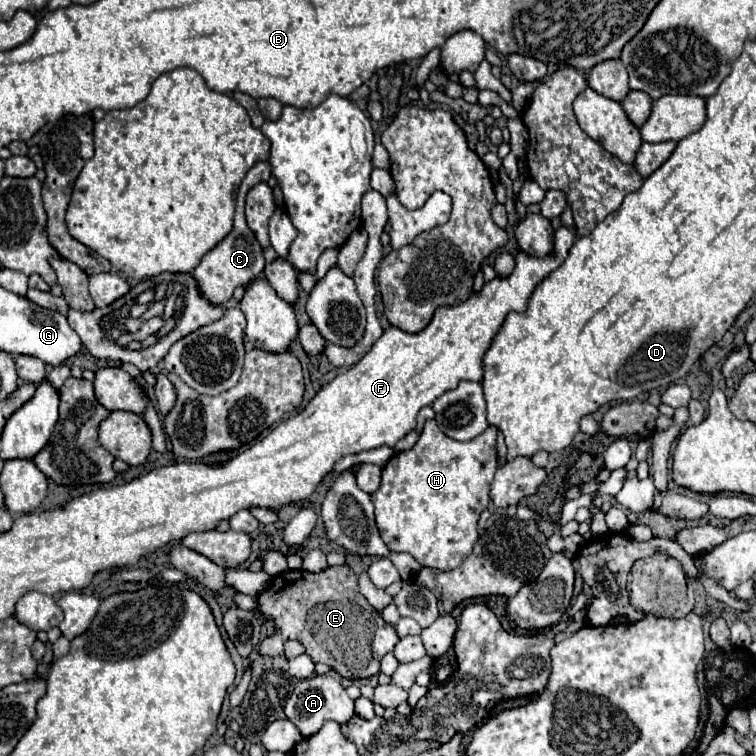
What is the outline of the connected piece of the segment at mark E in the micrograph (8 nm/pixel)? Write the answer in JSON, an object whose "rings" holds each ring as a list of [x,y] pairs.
{"rings":[[[331,566],[319,574],[311,574],[305,570],[287,570],[277,574],[269,588],[265,588],[257,596],[257,612],[265,620],[273,620],[275,624],[275,634],[265,638],[259,646],[261,654],[267,656],[281,656],[283,654],[283,644],[287,640],[297,640],[305,646],[305,652],[313,658],[313,662],[323,662],[331,666],[335,672],[339,672],[343,678],[357,680],[357,678],[369,678],[379,674],[379,662],[381,658],[395,648],[399,642],[399,636],[393,626],[389,626],[379,612],[375,612],[367,600],[359,594],[357,588],[357,576],[349,566]]]}

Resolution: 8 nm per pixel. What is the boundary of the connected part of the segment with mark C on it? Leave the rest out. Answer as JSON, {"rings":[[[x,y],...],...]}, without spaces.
{"rings":[[[257,162],[249,172],[247,176],[243,178],[241,182],[241,188],[239,188],[239,194],[237,194],[237,210],[235,210],[235,218],[233,218],[233,230],[225,236],[225,240],[221,240],[211,252],[207,252],[203,256],[203,260],[199,262],[199,266],[195,268],[193,276],[199,284],[199,290],[201,294],[213,302],[213,304],[223,304],[227,302],[231,296],[233,296],[233,290],[237,286],[247,286],[251,284],[253,280],[257,280],[265,268],[265,258],[263,258],[263,250],[255,238],[255,234],[249,230],[247,222],[245,222],[245,214],[243,214],[243,206],[245,206],[245,194],[251,186],[259,184],[259,182],[265,182],[269,180],[271,176],[271,166],[267,162]]]}

